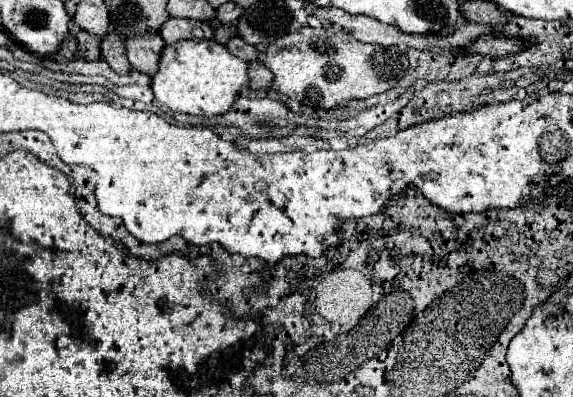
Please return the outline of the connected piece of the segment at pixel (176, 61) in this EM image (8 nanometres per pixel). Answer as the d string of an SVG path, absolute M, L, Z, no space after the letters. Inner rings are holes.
M181 41L173 47L165 47L159 63L157 75L153 75L153 93L155 99L167 105L173 111L199 115L199 117L217 117L225 115L239 91L249 83L247 61L237 59L227 51L225 45L217 41Z

